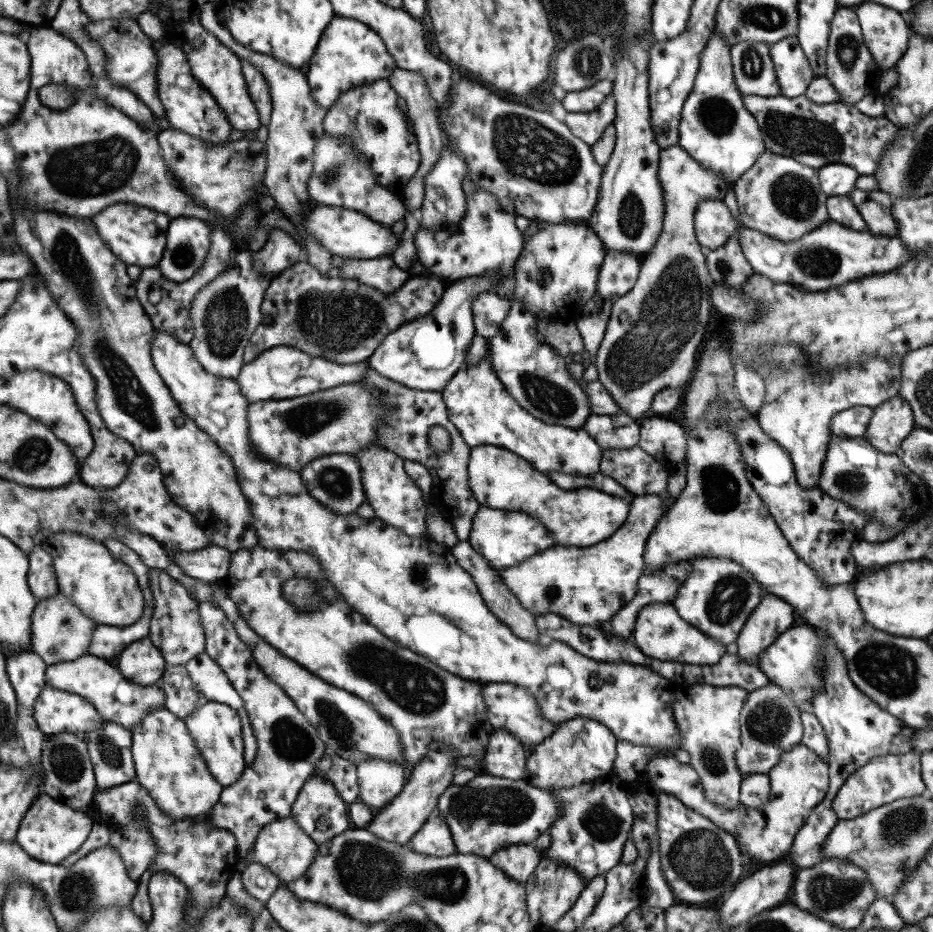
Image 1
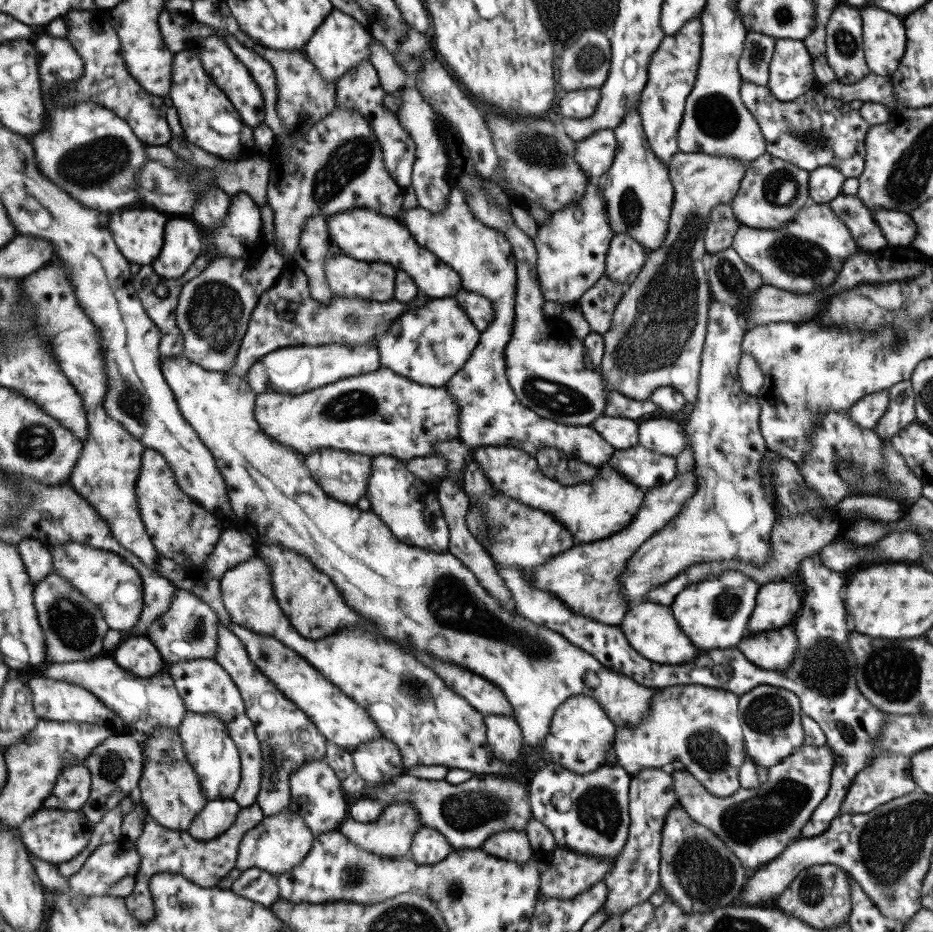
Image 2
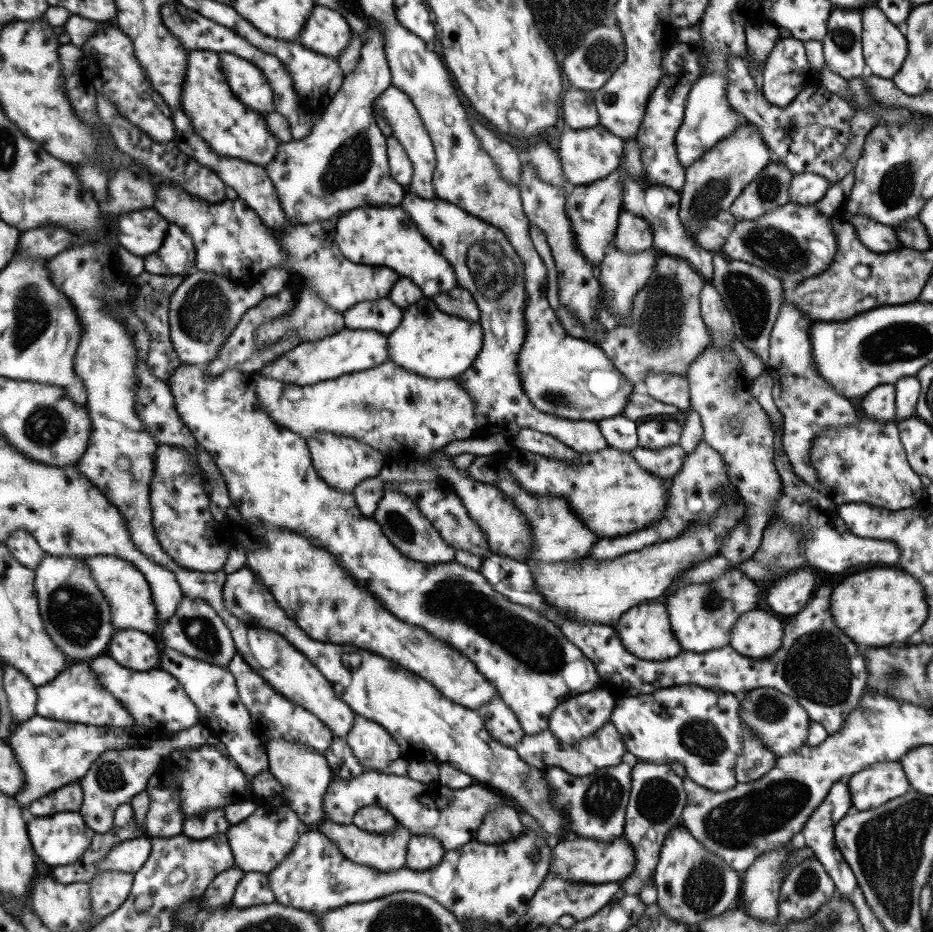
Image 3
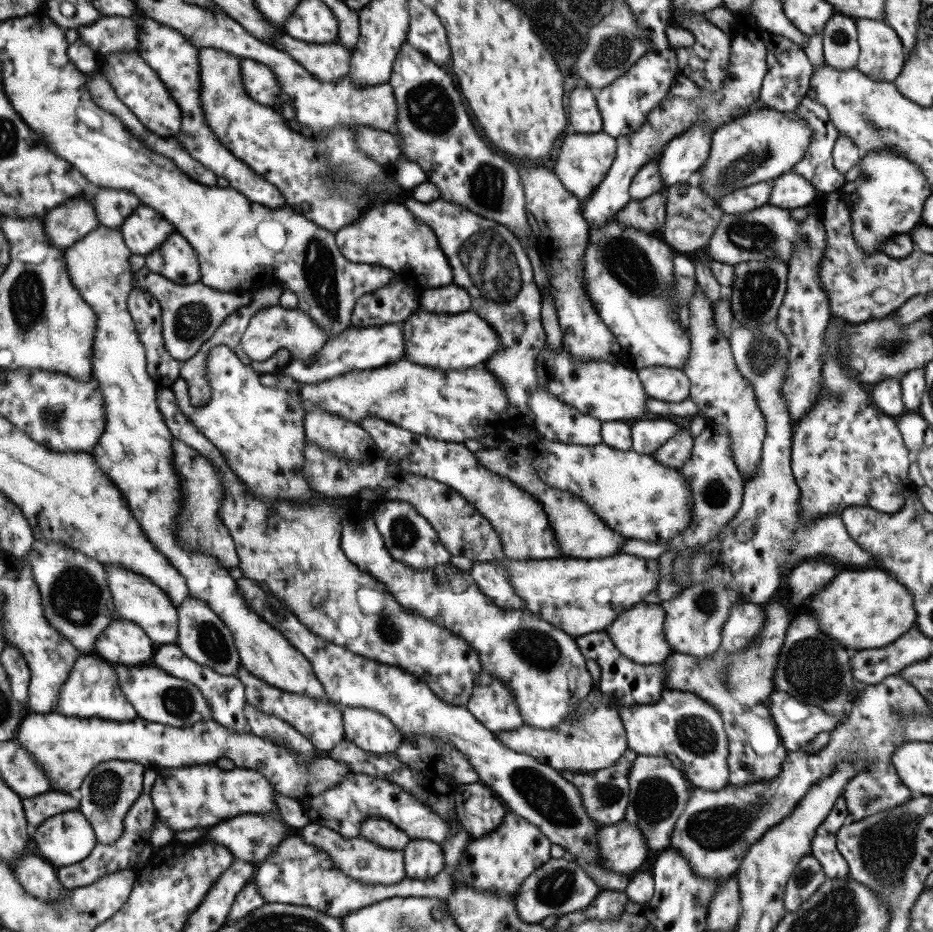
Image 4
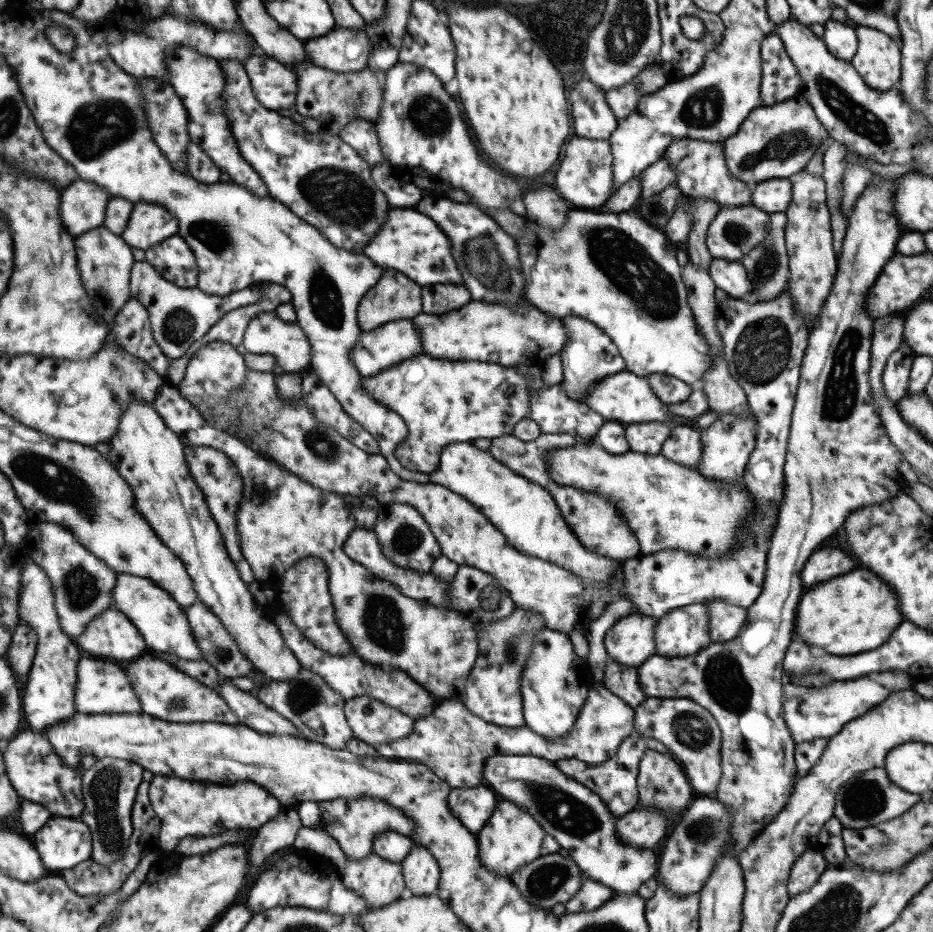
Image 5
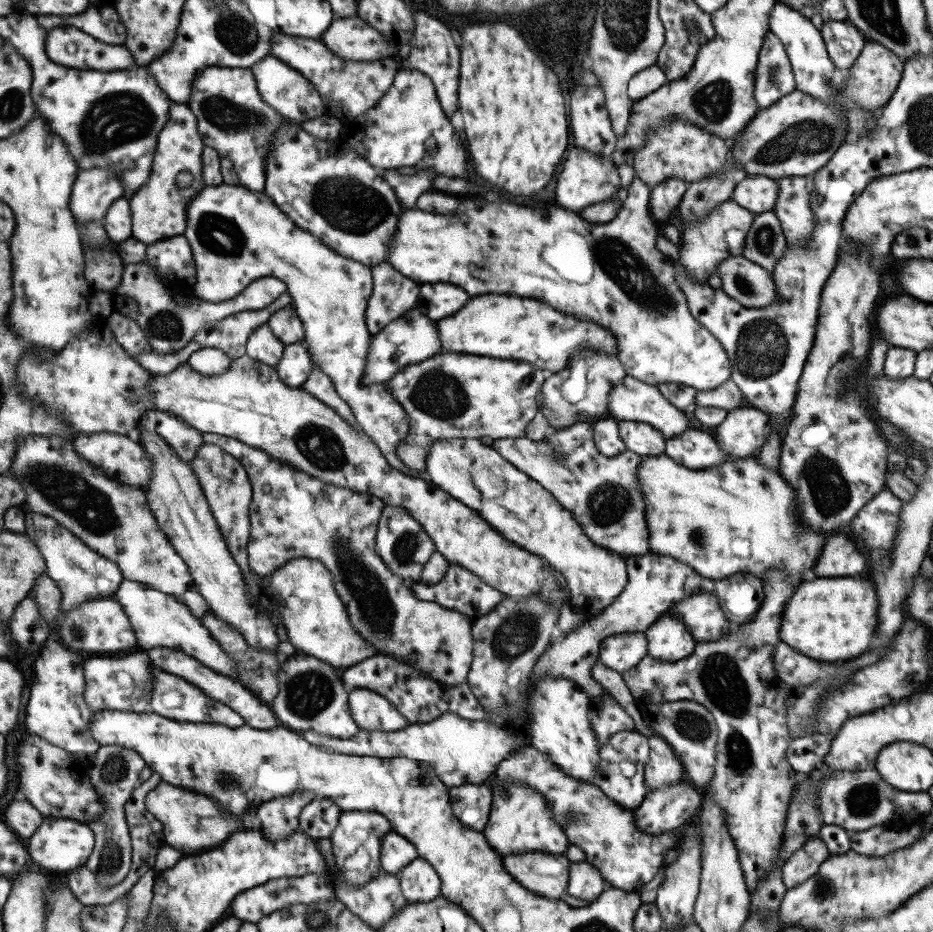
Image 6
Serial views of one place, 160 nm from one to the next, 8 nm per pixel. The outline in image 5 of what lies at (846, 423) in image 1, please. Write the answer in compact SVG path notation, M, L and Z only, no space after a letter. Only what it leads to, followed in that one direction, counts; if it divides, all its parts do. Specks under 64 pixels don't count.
M905 345L899 346L889 357L881 375L884 395L893 403L906 394L910 364L916 355Z

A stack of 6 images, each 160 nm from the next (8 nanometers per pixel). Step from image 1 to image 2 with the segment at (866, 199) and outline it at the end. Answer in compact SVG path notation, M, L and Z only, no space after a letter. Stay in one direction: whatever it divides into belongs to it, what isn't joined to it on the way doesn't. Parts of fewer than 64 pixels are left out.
M870 210L873 221L881 229L888 247L908 247L915 238L915 224L905 214L897 210Z

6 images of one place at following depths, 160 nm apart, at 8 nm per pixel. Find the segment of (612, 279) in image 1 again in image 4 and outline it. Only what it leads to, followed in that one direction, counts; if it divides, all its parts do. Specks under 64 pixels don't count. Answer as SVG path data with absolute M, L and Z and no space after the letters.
M666 189L644 199L629 199L627 205L614 215L615 221L647 235L657 234L664 224L665 201Z

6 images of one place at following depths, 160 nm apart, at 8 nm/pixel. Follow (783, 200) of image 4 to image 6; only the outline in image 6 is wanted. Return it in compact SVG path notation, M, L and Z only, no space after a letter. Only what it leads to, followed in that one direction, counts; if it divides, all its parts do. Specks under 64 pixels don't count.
M740 174L730 200L754 215L771 211L777 198L776 180L761 174Z

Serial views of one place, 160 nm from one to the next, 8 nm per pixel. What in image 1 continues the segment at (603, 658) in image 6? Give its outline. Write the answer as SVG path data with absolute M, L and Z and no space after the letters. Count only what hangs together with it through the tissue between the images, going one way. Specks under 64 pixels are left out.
M649 603L637 613L631 643L649 658L663 662L681 663L683 665L692 664L711 665L715 664L725 653L729 646L721 644L714 638L699 632L697 628L686 623L672 608L671 603Z

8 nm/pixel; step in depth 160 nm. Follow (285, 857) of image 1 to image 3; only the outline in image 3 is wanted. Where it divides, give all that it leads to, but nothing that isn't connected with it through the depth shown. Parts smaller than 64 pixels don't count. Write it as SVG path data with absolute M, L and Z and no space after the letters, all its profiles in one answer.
M270 803L260 804L251 816L237 825L229 826L225 833L234 866L243 872L267 873L273 870L290 852L298 838L307 831L307 826L302 824L295 812L286 804L271 805Z

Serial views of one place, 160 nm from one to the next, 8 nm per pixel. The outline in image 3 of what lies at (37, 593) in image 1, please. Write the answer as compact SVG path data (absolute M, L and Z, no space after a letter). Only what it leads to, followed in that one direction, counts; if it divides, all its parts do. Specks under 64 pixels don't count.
M22 528L10 532L2 544L7 547L11 556L13 556L21 566L32 571L34 568L37 568L37 565L44 557L44 552L39 548L36 540Z

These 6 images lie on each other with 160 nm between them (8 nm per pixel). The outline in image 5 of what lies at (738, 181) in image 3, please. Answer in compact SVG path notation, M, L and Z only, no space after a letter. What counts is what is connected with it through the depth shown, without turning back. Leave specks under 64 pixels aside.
M798 94L794 98L771 106L754 108L739 125L735 134L721 140L725 166L733 178L749 184L767 181L768 179L787 178L799 170L804 170L807 161L825 137L827 137L826 130L817 120L809 103Z

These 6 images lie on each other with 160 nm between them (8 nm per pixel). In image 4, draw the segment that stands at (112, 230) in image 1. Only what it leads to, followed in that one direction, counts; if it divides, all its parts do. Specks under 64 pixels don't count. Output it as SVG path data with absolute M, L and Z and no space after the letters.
M141 205L123 220L119 233L129 253L145 256L156 250L173 230L159 212Z

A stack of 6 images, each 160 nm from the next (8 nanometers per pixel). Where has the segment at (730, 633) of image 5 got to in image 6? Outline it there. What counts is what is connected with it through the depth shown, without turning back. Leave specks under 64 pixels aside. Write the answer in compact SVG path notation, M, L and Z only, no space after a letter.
M713 594L686 596L664 614L681 619L696 643L719 640L732 625L724 617L719 599Z

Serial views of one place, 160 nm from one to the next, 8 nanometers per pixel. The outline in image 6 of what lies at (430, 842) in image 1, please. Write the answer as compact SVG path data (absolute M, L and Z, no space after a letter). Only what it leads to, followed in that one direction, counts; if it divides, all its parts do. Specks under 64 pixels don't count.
M415 857L397 874L403 898L407 903L429 902L440 896L440 880L424 858Z

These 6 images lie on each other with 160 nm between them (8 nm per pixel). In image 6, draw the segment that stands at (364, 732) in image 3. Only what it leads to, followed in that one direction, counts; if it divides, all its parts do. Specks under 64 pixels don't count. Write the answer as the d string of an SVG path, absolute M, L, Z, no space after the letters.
M355 688L348 693L347 707L359 731L394 732L407 726L393 705L365 688Z

